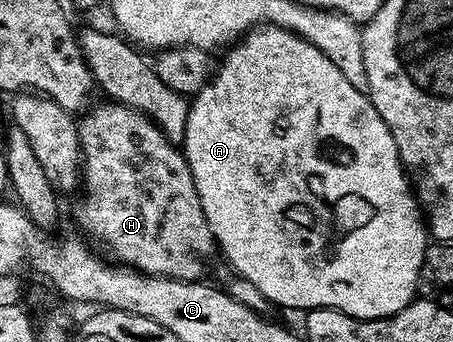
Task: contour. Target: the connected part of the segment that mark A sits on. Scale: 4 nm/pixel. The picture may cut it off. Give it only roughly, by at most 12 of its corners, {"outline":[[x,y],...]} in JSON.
{"outline":[[261,23],[191,98],[219,252],[393,317],[430,244],[367,92]]}

